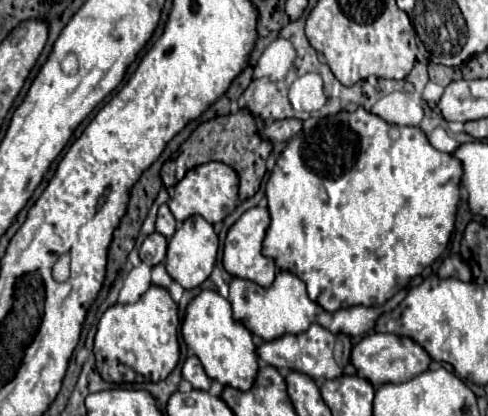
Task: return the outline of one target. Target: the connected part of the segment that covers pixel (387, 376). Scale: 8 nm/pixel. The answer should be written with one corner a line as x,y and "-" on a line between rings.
370,333
352,347
350,361
356,367
358,377
362,377
362,379
370,381
374,387
378,387
382,383
410,381
414,375
428,371
428,365
432,359
410,337
398,337
398,335
390,335
390,333

